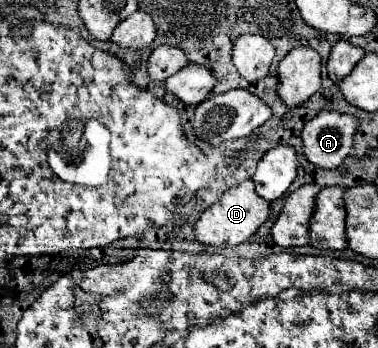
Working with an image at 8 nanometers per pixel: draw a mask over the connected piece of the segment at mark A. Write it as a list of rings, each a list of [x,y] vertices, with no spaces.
[[[321,111],[303,127],[303,151],[307,159],[323,169],[337,169],[351,151],[353,135],[357,133],[357,117],[339,111]]]

